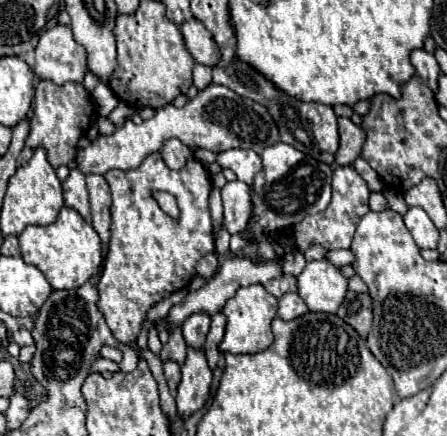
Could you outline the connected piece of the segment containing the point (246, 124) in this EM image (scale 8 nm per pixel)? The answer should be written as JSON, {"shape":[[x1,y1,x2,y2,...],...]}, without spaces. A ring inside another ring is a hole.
{"shape":[[208,85,196,95,196,99,188,101,182,109,176,109,174,105,166,105,158,109,152,119,142,121,140,125,136,125,132,119,126,119,122,125,116,127,112,135,100,135,88,147,78,149,74,161,78,165,78,171,82,171,84,175,88,173,104,175,110,169,122,169,122,171,136,169,146,155,160,151,162,143,170,137,180,139,184,145,198,145,214,153,222,153,236,147,242,149,252,147,258,155,266,147,272,147,280,141,278,125,270,117,264,105,240,97,224,85]]}

